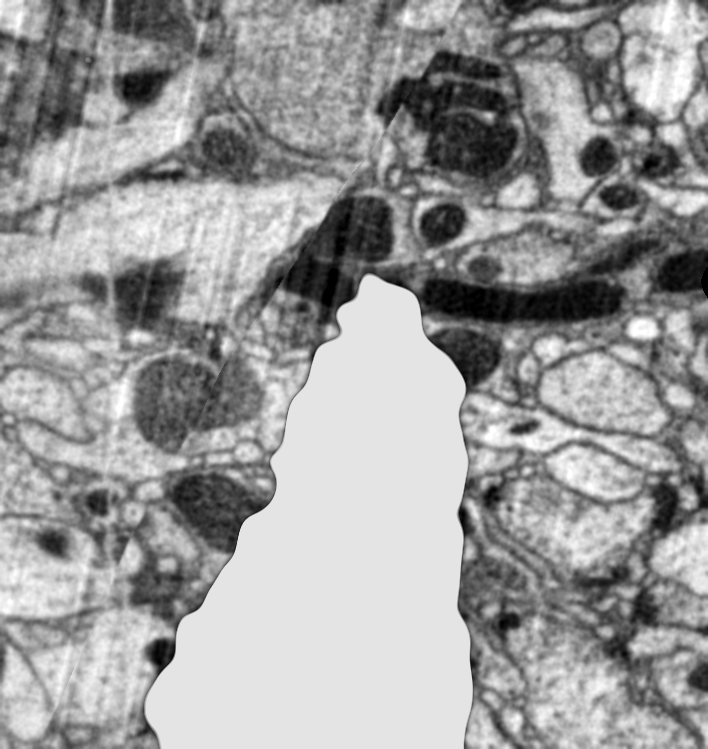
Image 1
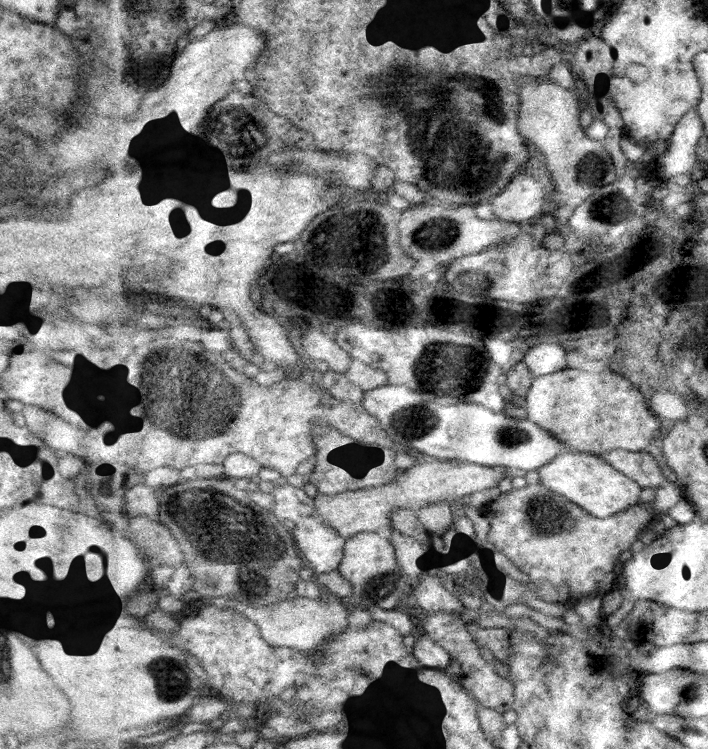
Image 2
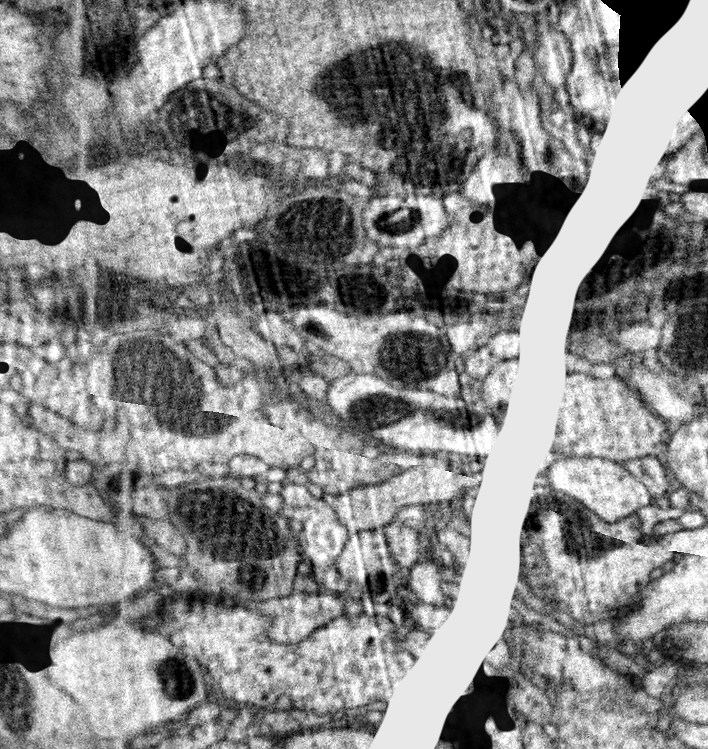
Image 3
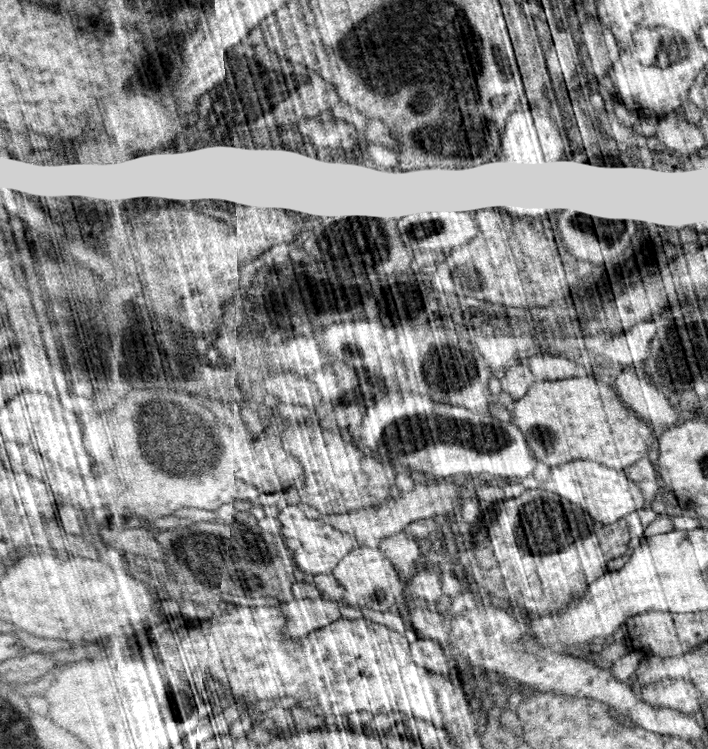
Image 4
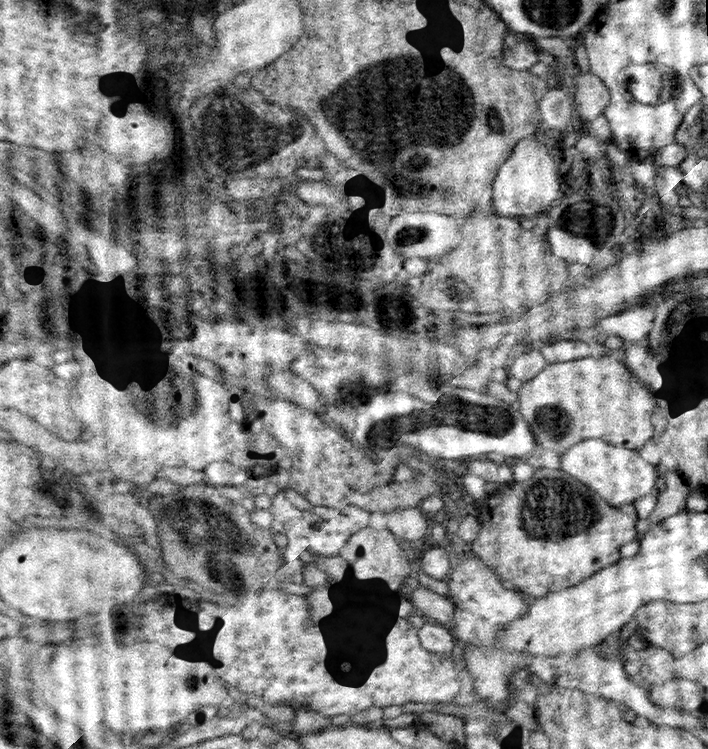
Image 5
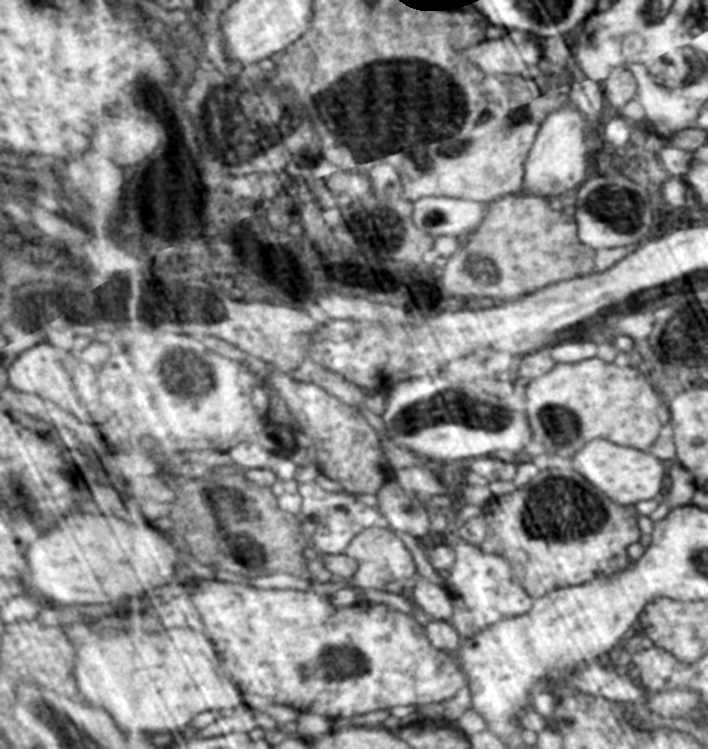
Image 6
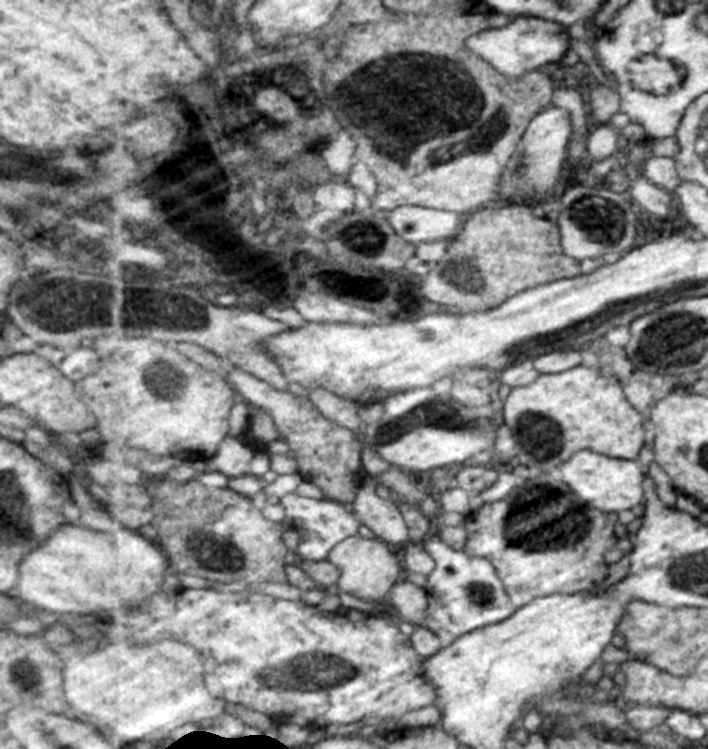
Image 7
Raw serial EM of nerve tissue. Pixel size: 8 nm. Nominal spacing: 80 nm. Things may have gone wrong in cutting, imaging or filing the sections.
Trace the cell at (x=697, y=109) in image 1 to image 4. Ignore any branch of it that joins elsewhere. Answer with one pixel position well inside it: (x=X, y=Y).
(x=684, y=139)

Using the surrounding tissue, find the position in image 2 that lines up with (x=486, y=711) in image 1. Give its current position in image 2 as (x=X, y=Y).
(x=478, y=725)

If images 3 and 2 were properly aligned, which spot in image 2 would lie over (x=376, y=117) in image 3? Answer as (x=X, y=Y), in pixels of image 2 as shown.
(x=405, y=126)

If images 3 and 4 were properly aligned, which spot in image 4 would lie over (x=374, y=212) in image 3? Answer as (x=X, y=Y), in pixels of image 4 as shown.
(x=407, y=225)

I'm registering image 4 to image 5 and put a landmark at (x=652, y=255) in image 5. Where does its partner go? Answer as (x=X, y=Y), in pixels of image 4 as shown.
(x=642, y=281)

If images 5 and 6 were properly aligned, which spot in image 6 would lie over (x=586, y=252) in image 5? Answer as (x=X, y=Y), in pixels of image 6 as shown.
(x=613, y=234)

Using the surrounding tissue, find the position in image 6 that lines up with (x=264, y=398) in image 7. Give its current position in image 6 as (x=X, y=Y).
(x=281, y=389)

